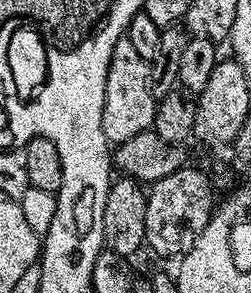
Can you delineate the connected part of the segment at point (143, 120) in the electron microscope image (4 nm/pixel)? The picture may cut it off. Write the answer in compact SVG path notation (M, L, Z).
M126 38L113 44L113 56L109 60L109 72L105 80L105 104L101 112L101 128L105 128L108 143L118 144L133 140L137 132L145 132L155 125L157 99L151 91L151 63L141 60L137 47Z

